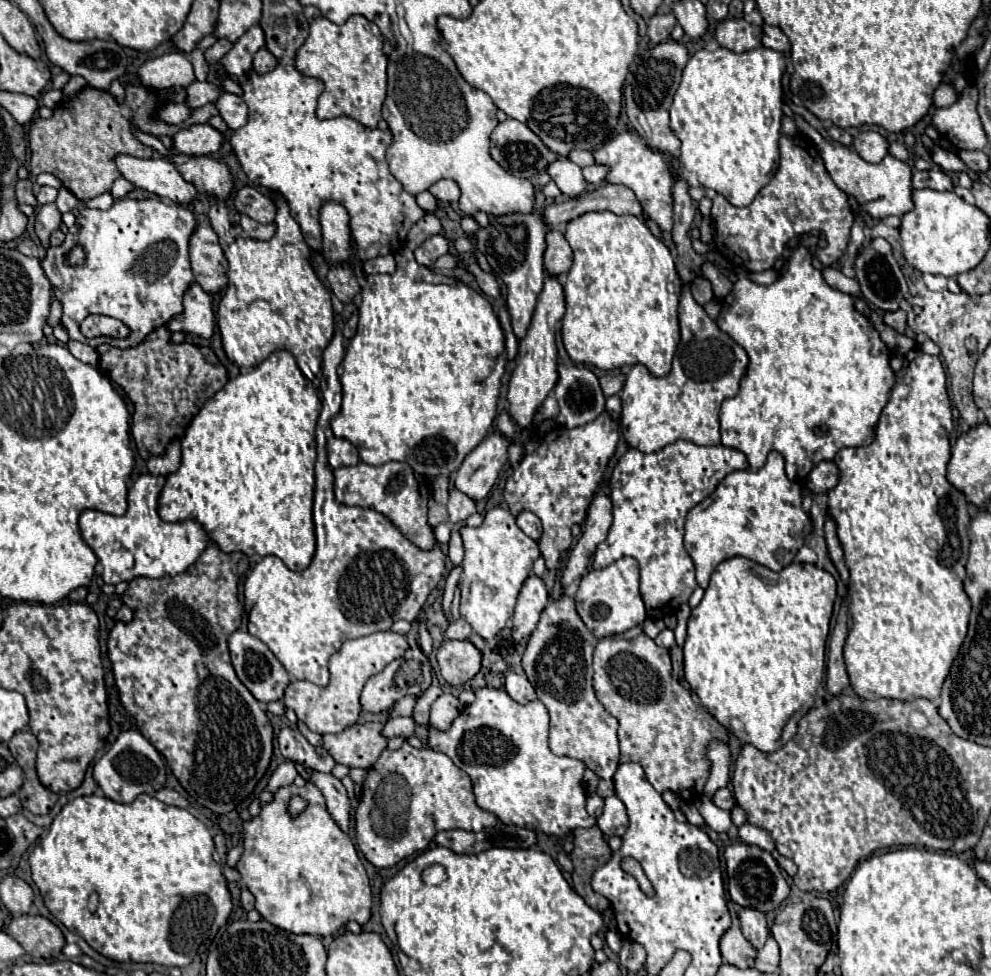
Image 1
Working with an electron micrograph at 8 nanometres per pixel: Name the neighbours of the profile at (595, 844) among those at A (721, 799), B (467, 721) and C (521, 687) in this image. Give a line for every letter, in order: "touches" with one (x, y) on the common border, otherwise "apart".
A: apart
B: touches (582, 827)
C: apart

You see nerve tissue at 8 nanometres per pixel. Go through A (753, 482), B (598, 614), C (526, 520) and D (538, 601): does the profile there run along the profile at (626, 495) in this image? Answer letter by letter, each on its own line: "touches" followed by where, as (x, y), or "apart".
A: touches (686, 518)
B: touches (639, 578)
C: apart
D: apart

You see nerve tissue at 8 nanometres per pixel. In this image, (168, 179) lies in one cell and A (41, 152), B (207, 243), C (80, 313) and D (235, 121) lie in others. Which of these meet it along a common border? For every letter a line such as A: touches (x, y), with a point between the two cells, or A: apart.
A: touches (128, 155)
B: apart
C: touches (170, 201)
D: apart

